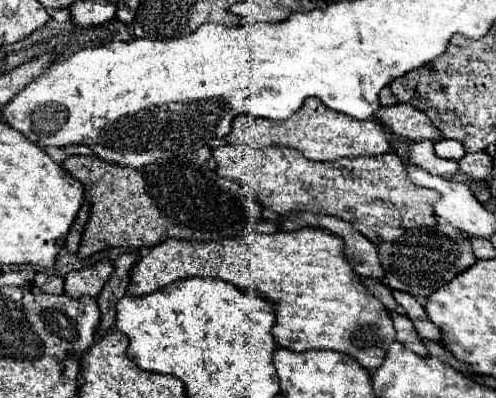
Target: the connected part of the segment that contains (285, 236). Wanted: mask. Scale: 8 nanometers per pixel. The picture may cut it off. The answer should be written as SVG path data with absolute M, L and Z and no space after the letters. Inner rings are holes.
M304 227L298 231L276 231L272 235L246 233L241 237L224 238L217 241L182 241L168 237L152 251L142 257L130 277L130 295L148 295L168 283L186 277L218 277L234 283L236 287L252 289L268 299L276 311L274 339L278 347L290 351L310 351L310 349L330 349L354 357L364 369L374 371L382 365L388 347L396 341L396 331L392 327L392 317L388 309L366 289L360 277L354 273L352 265L344 255L344 241L330 231Z

